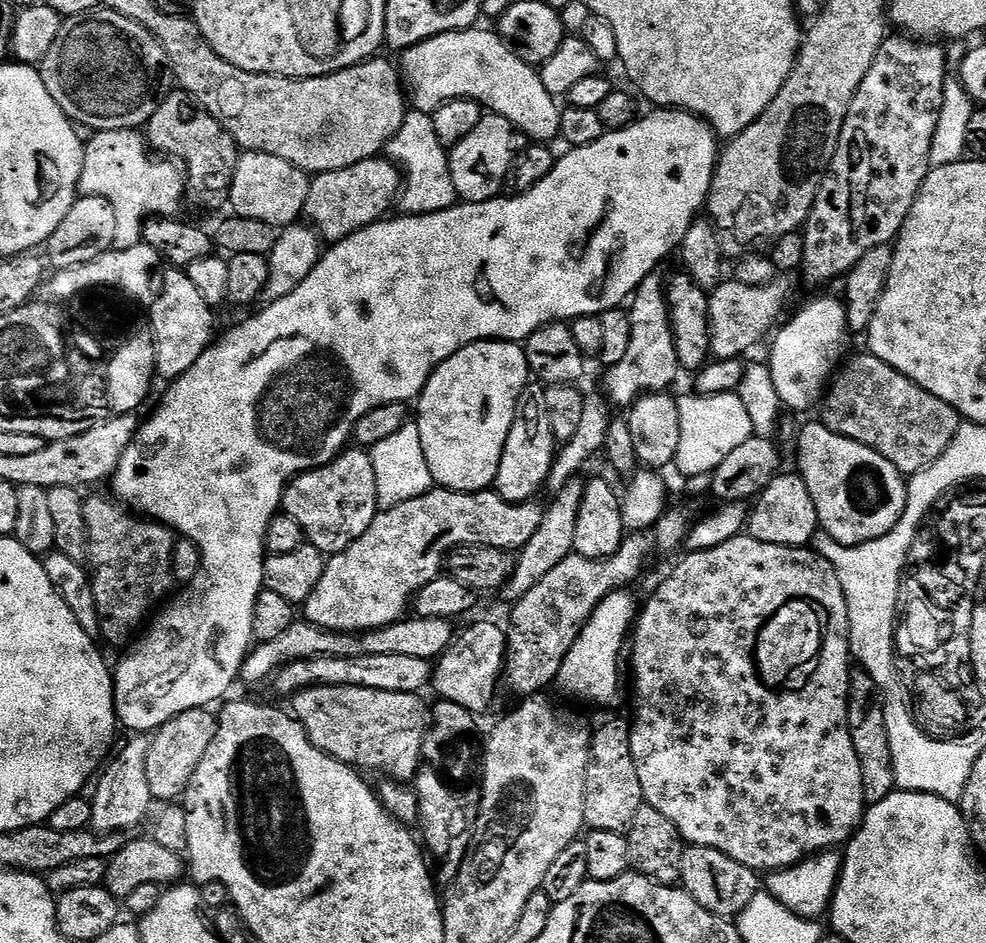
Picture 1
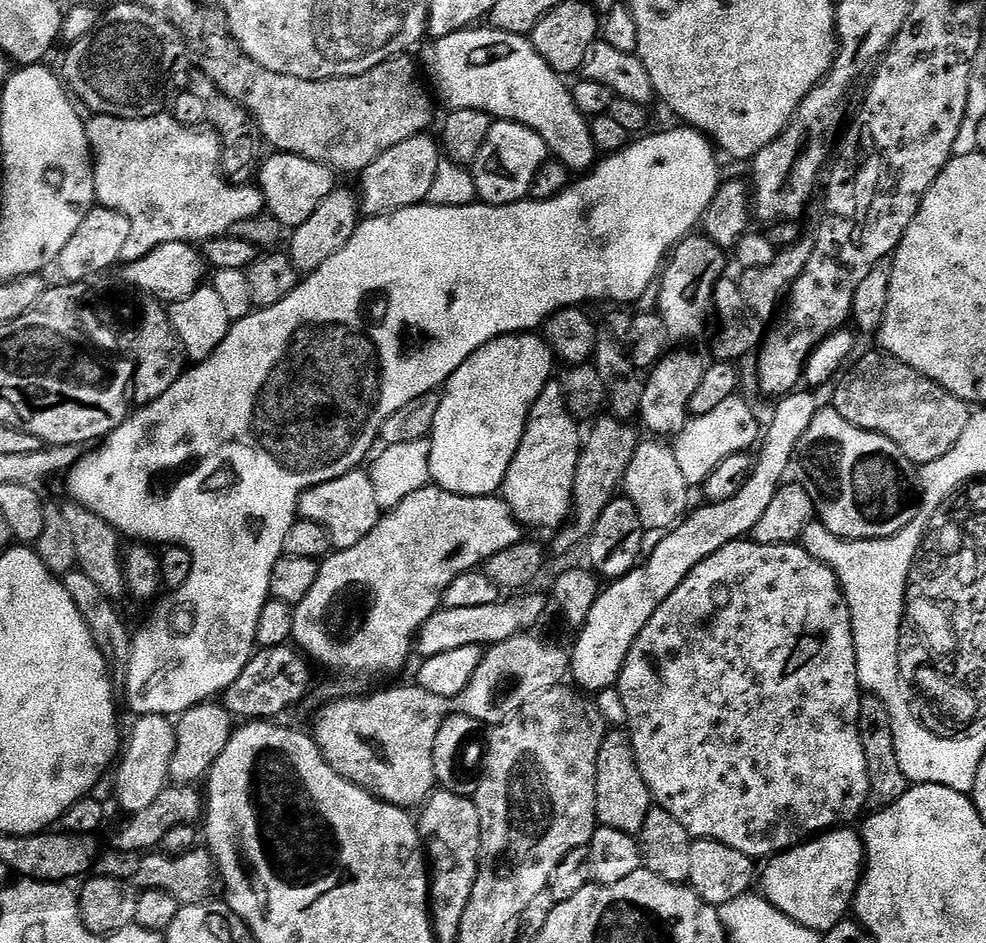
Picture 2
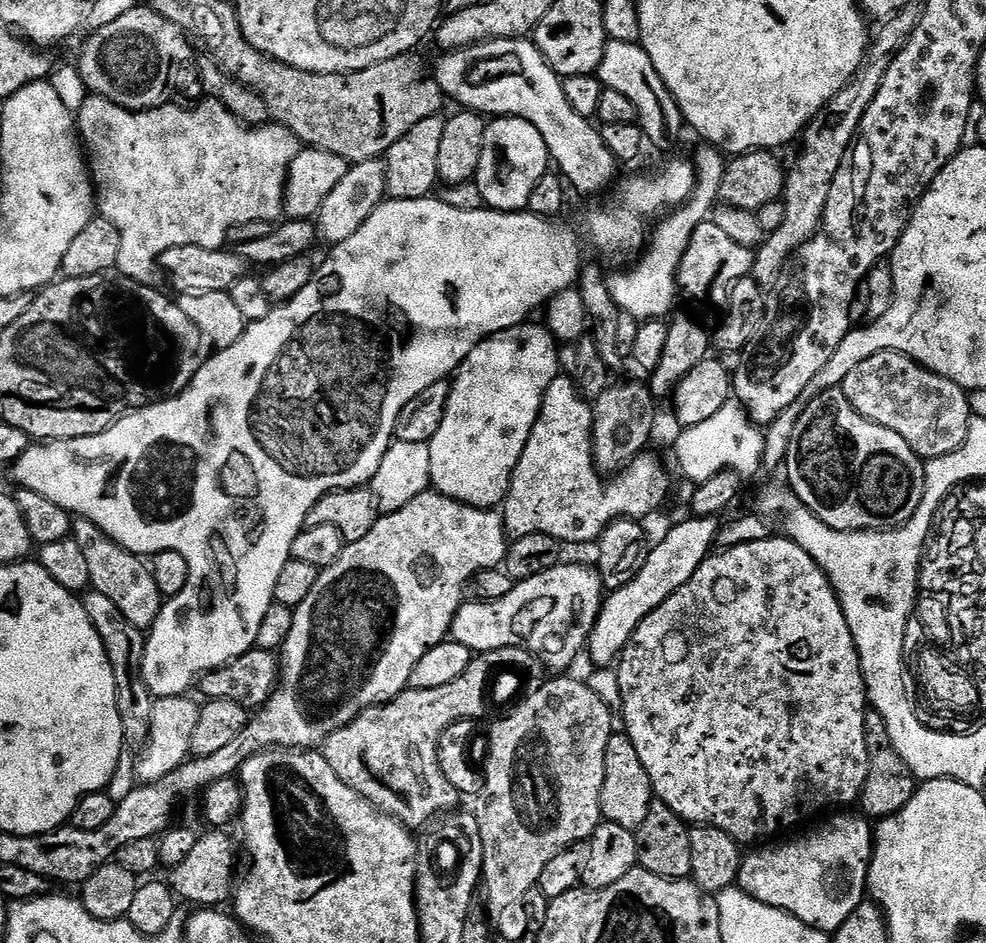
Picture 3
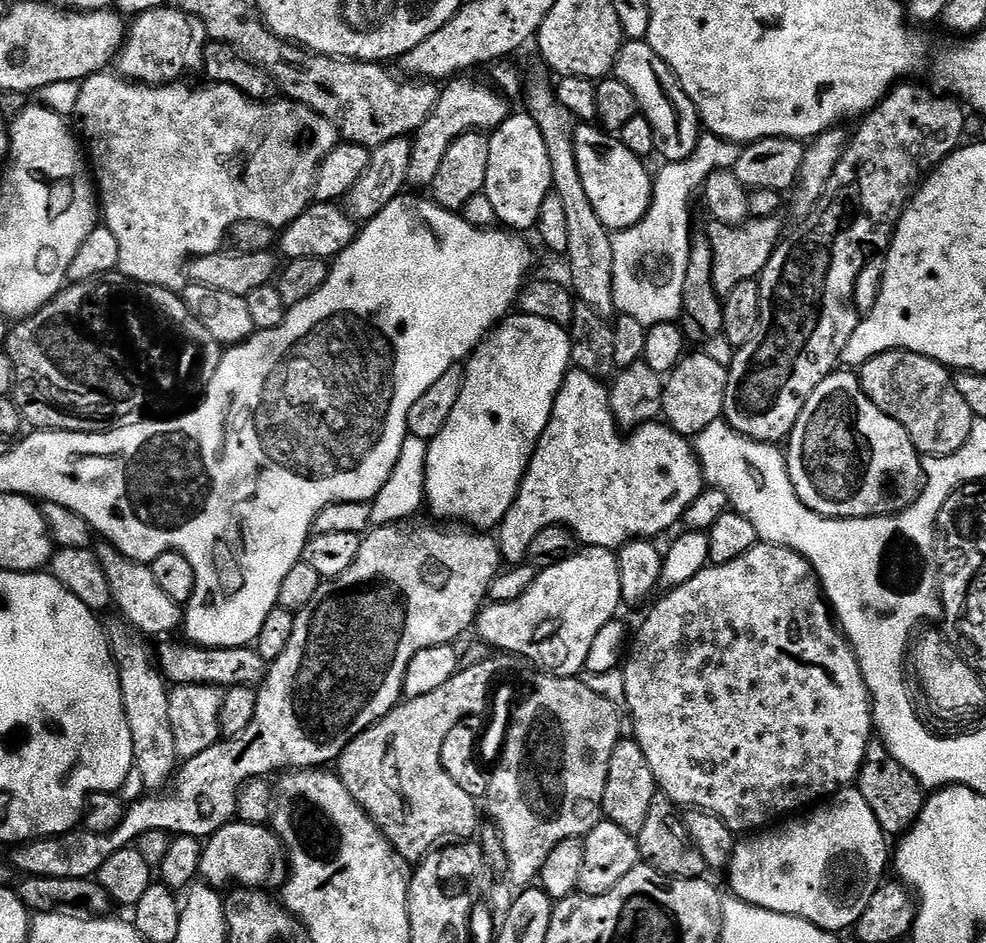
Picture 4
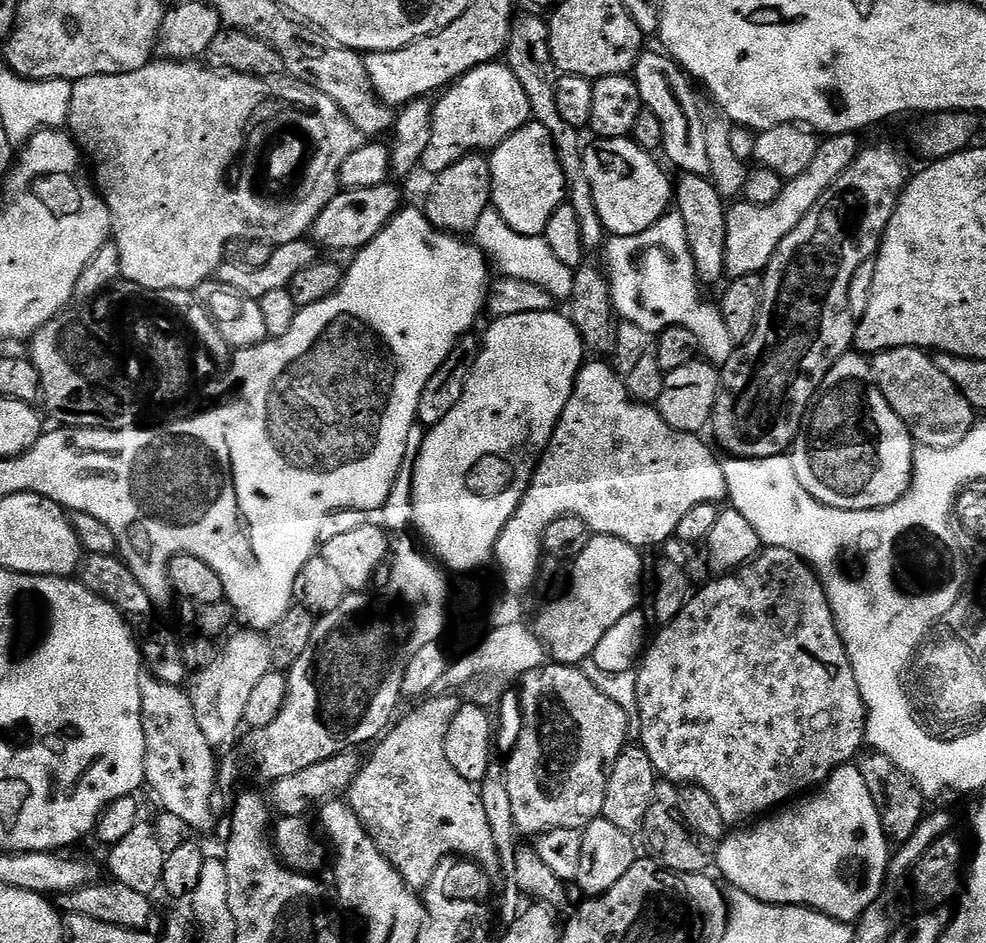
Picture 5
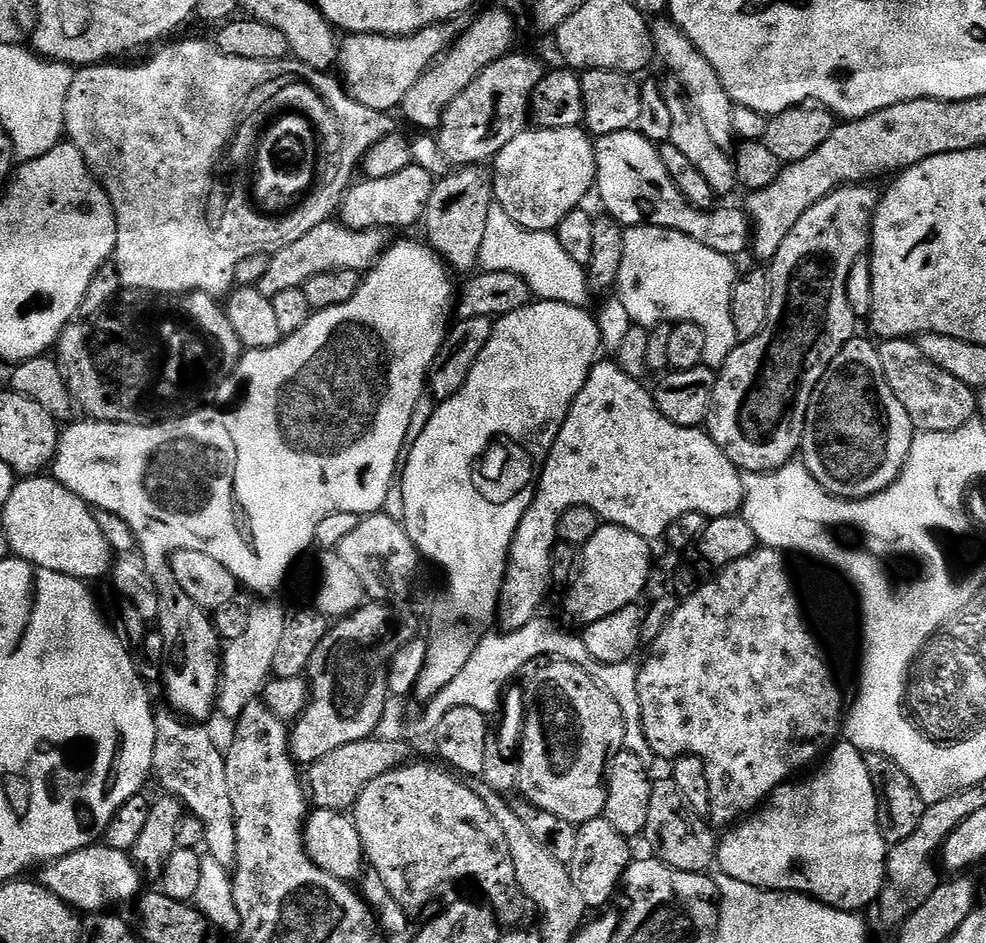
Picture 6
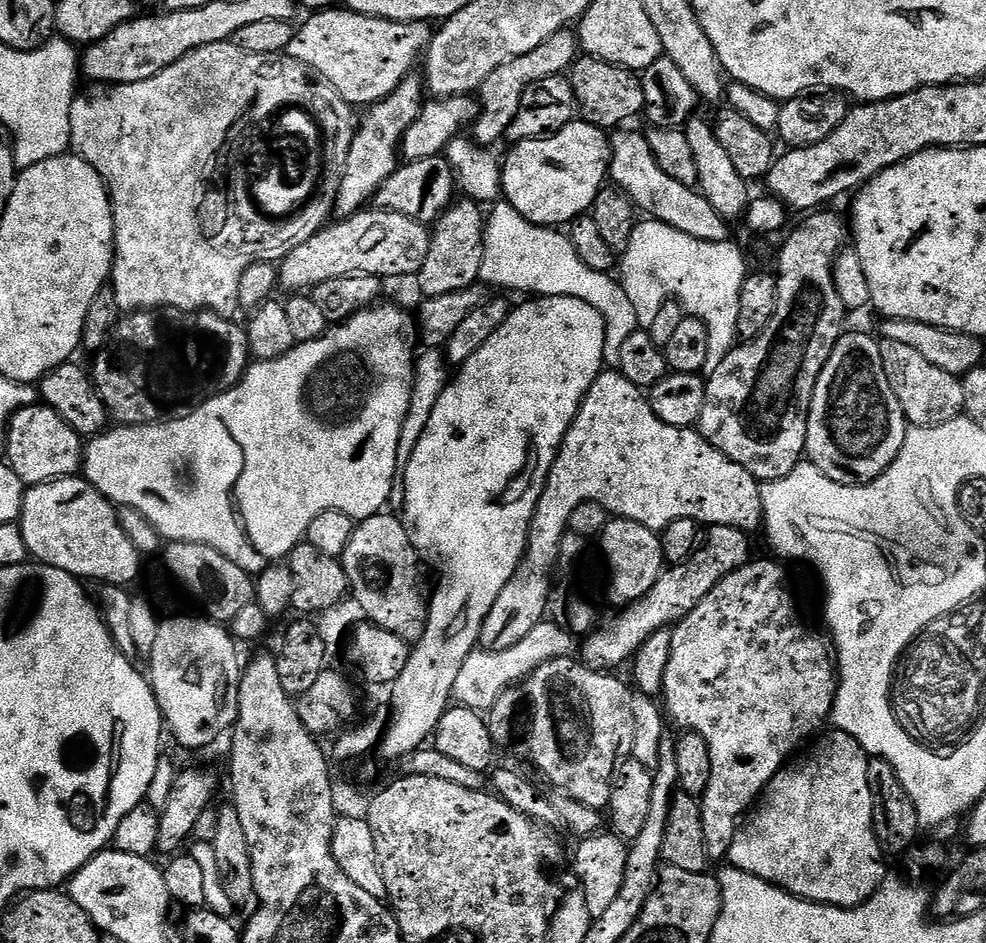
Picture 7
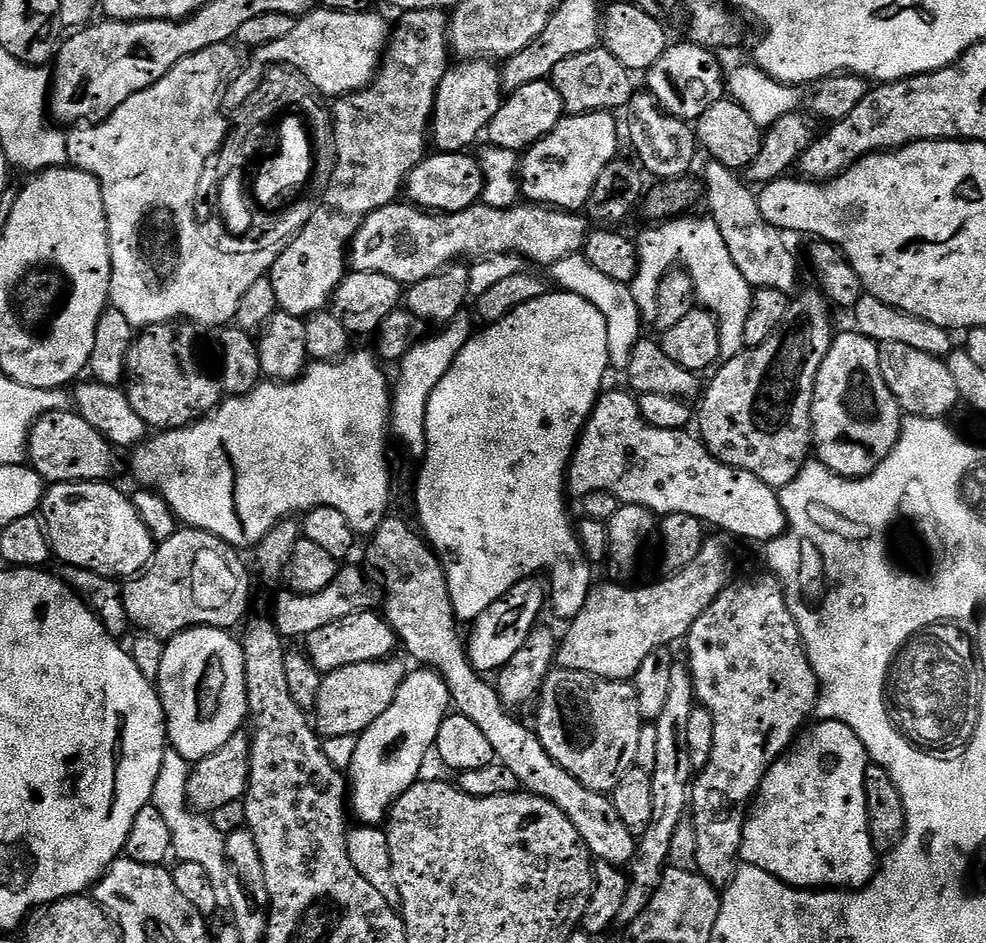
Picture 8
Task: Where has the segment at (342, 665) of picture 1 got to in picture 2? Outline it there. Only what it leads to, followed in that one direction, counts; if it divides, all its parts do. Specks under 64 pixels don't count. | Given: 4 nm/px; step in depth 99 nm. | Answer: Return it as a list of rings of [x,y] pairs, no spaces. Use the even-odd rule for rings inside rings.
[[[291,643],[273,648],[260,648],[246,662],[242,674],[238,674],[238,678],[234,678],[234,682],[230,682],[228,689],[222,693],[223,706],[233,718],[239,718],[244,722],[250,720],[275,721],[277,718],[283,717],[280,715],[287,708],[294,707],[311,690],[312,671],[314,671],[314,668],[308,657]]]

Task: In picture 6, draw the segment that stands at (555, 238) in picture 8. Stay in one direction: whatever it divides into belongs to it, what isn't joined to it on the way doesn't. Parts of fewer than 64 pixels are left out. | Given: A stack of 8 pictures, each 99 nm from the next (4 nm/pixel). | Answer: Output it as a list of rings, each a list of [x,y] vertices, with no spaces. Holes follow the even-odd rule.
[[[325,222],[314,226],[314,230],[302,234],[298,242],[290,242],[290,246],[271,253],[266,266],[266,274],[262,274],[258,285],[259,290],[262,294],[272,297],[274,294],[282,294],[282,290],[303,289],[304,284],[310,282],[310,278],[318,274],[342,270],[367,273],[372,265],[384,255],[385,248],[389,247],[388,236],[387,231],[378,228],[359,232],[345,228],[339,222]]]

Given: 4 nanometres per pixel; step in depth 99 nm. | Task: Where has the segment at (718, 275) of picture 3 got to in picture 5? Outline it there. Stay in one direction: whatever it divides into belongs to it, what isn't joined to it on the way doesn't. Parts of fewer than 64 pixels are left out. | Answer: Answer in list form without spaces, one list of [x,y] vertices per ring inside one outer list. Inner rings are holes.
[[[844,132],[841,136],[828,136],[821,139],[818,150],[814,154],[814,162],[810,162],[810,166],[806,166],[806,170],[802,170],[802,174],[798,174],[792,180],[787,181],[782,194],[778,194],[778,198],[774,202],[770,202],[766,206],[736,202],[740,204],[734,205],[733,208],[731,205],[727,209],[724,271],[729,277],[755,276],[763,273],[769,262],[774,258],[778,246],[782,246],[782,238],[786,238],[786,234],[790,234],[790,230],[794,230],[794,226],[798,226],[798,222],[802,222],[802,218],[806,218],[806,214],[810,214],[810,210],[816,204],[816,199],[854,162],[857,152],[862,147],[861,141],[858,142],[856,139],[857,137],[851,132]]]

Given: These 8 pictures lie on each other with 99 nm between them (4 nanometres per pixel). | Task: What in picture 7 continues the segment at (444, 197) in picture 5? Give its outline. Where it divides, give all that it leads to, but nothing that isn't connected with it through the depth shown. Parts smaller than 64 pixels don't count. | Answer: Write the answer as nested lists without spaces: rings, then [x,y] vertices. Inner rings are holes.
[[[460,198],[449,204],[439,220],[435,221],[434,231],[428,241],[428,253],[414,276],[421,297],[454,294],[458,290],[473,287],[479,281],[486,227],[485,213],[480,213],[480,210],[482,208],[479,203],[469,198]]]

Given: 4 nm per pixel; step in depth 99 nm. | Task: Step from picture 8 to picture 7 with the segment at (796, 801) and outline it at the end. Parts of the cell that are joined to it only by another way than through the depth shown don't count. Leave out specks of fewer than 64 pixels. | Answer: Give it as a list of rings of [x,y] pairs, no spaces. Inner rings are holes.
[[[832,730],[829,736],[823,736],[821,735],[811,745],[813,748],[809,750],[808,757],[805,760],[800,760],[797,764],[795,762],[789,763],[781,768],[779,774],[769,782],[767,788],[759,797],[758,807],[747,817],[747,820],[749,819],[748,825],[746,825],[746,820],[743,827],[737,831],[736,841],[730,846],[726,860],[731,867],[742,870],[746,874],[754,874],[754,878],[762,878],[776,888],[783,888],[791,896],[799,896],[802,900],[811,900],[814,904],[829,904],[835,908],[857,908],[859,904],[865,904],[879,890],[880,885],[886,879],[883,864],[885,861],[882,859],[882,853],[876,841],[874,826],[872,825],[872,795],[870,794],[870,781],[866,778],[870,757],[853,736],[846,734],[842,730]]]

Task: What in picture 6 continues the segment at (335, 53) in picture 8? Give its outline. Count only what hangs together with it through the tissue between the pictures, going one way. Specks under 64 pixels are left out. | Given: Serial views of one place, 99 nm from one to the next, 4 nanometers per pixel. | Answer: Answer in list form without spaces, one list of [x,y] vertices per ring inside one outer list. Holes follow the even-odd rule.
[[[452,22],[432,24],[413,36],[374,36],[357,32],[345,35],[338,44],[338,76],[344,91],[351,100],[370,110],[391,113],[392,108],[399,109],[414,82],[452,47],[458,35],[454,25]]]

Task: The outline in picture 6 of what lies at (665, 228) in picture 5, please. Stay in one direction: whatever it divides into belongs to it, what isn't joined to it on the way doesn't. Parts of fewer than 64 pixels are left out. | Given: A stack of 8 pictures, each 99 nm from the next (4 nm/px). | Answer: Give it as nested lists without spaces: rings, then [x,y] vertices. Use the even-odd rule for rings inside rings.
[[[629,228],[624,232],[615,291],[633,325],[649,330],[665,321],[698,326],[704,335],[704,364],[719,370],[738,343],[734,318],[730,318],[730,298],[738,279],[738,271],[732,264],[735,264],[733,257],[718,254],[718,250],[710,250],[710,246],[702,246],[702,242],[694,242],[686,234],[665,228]]]

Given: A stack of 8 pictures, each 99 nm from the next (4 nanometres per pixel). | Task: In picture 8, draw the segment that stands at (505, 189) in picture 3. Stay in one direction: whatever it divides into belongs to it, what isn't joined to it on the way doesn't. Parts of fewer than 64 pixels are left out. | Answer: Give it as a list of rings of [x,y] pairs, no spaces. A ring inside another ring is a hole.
[[[611,111],[587,112],[581,116],[565,115],[553,132],[546,134],[538,143],[523,153],[519,161],[520,190],[525,201],[533,204],[547,204],[550,208],[562,208],[565,212],[580,212],[592,196],[594,182],[598,174],[606,170],[612,160],[617,159],[616,147],[622,144],[622,128],[616,125]]]

